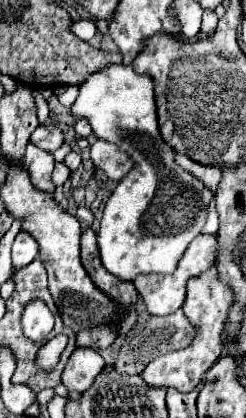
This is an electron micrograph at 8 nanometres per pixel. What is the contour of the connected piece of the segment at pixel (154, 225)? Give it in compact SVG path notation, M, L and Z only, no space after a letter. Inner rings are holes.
M108 65L82 83L72 113L86 117L96 137L118 145L134 161L132 173L116 185L102 213L98 231L102 265L124 281L134 281L140 273L172 273L184 249L202 233L214 193L174 161L176 151L160 137L152 79L134 73L132 65Z

